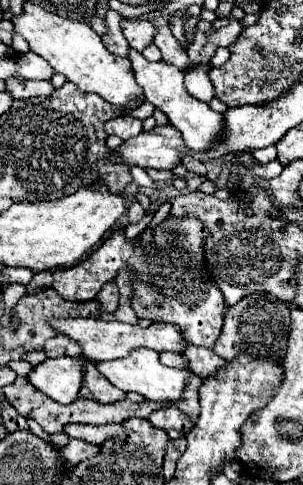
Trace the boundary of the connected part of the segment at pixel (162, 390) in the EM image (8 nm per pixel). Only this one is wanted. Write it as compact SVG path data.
M136 349L132 351L132 355L126 355L124 359L112 359L112 361L100 361L96 365L96 369L100 371L100 375L104 375L112 385L116 385L122 391L134 391L140 393L144 399L150 401L170 401L176 403L182 399L184 393L184 385L188 381L188 377L192 375L186 369L172 369L172 367L164 367L158 361L158 353L150 351L150 349Z

